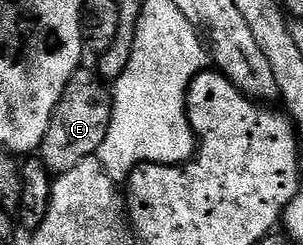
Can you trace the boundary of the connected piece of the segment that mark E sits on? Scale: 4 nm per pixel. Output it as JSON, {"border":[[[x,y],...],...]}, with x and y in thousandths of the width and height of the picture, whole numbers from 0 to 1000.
{"border":[[[261,278],[224,327],[172,457],[158,539],[145,539],[145,571],[132,600],[139,665],[168,714],[224,702],[224,686],[251,686],[264,653],[320,633],[330,588],[343,588],[343,555],[356,539],[373,453],[376,420],[353,339],[327,318],[307,282]]]}

